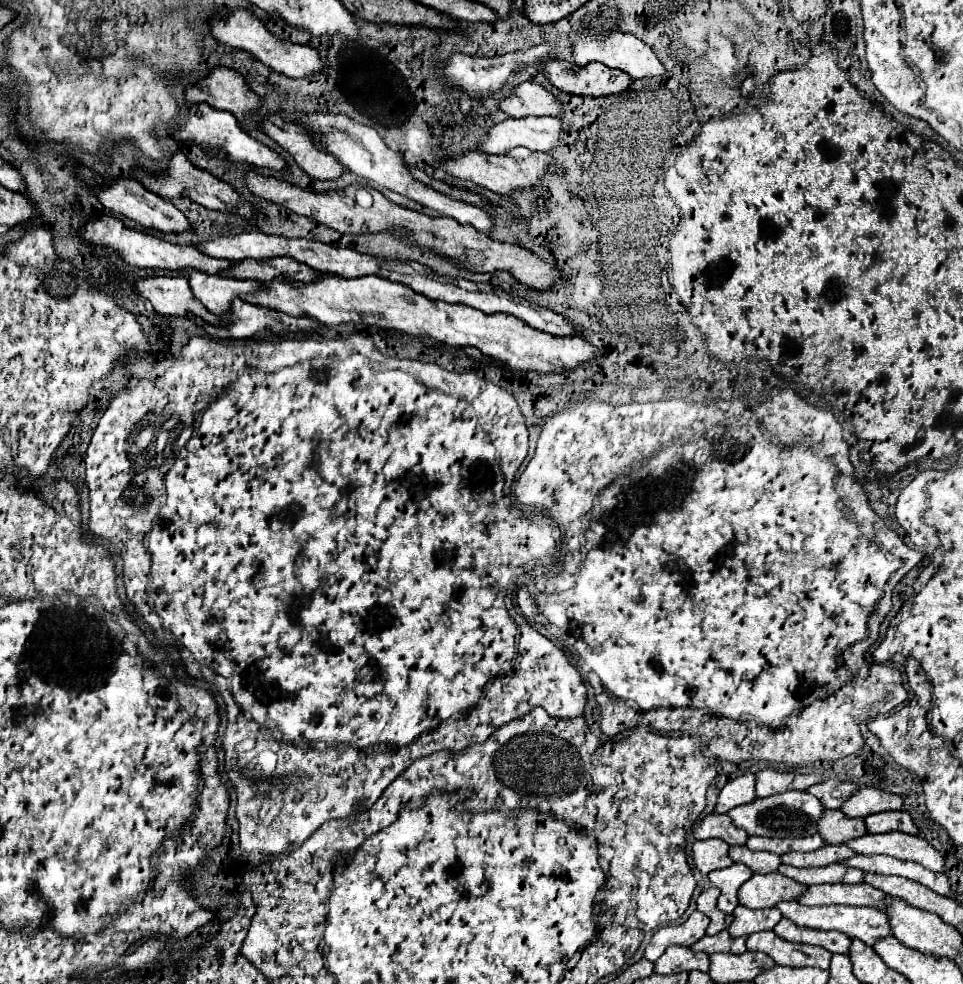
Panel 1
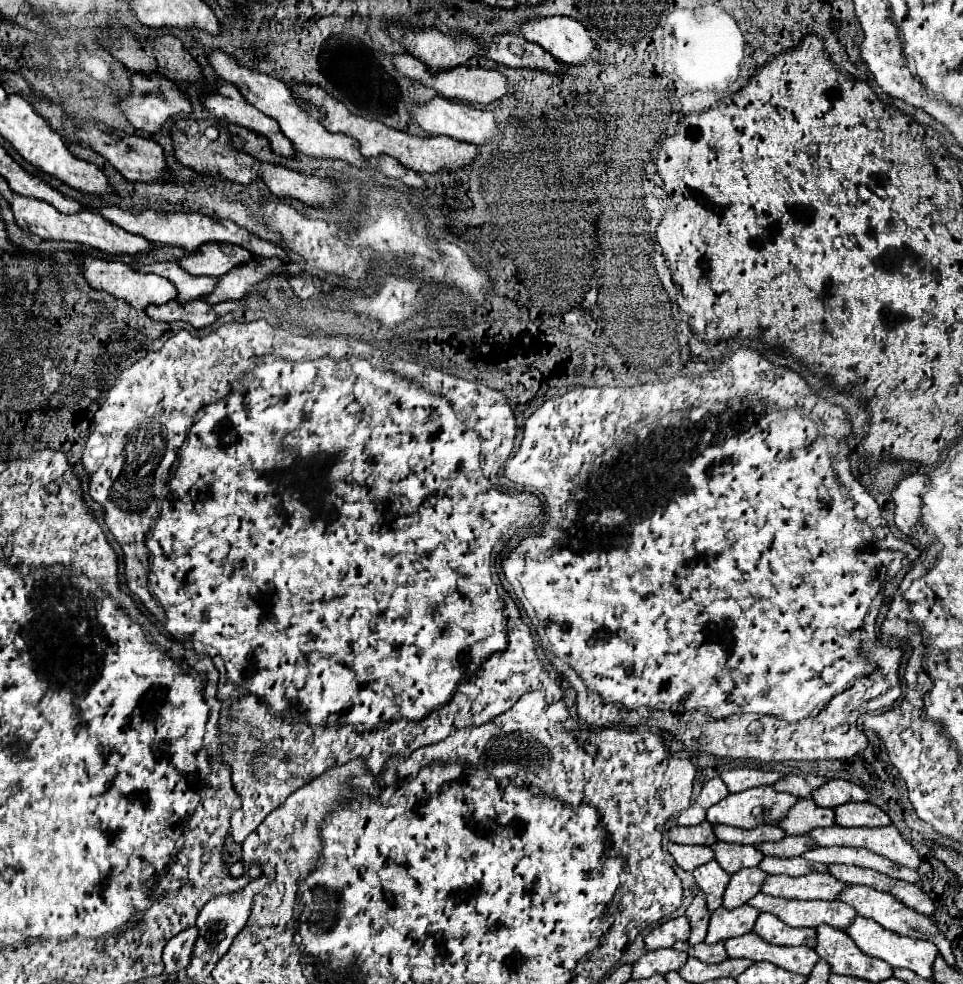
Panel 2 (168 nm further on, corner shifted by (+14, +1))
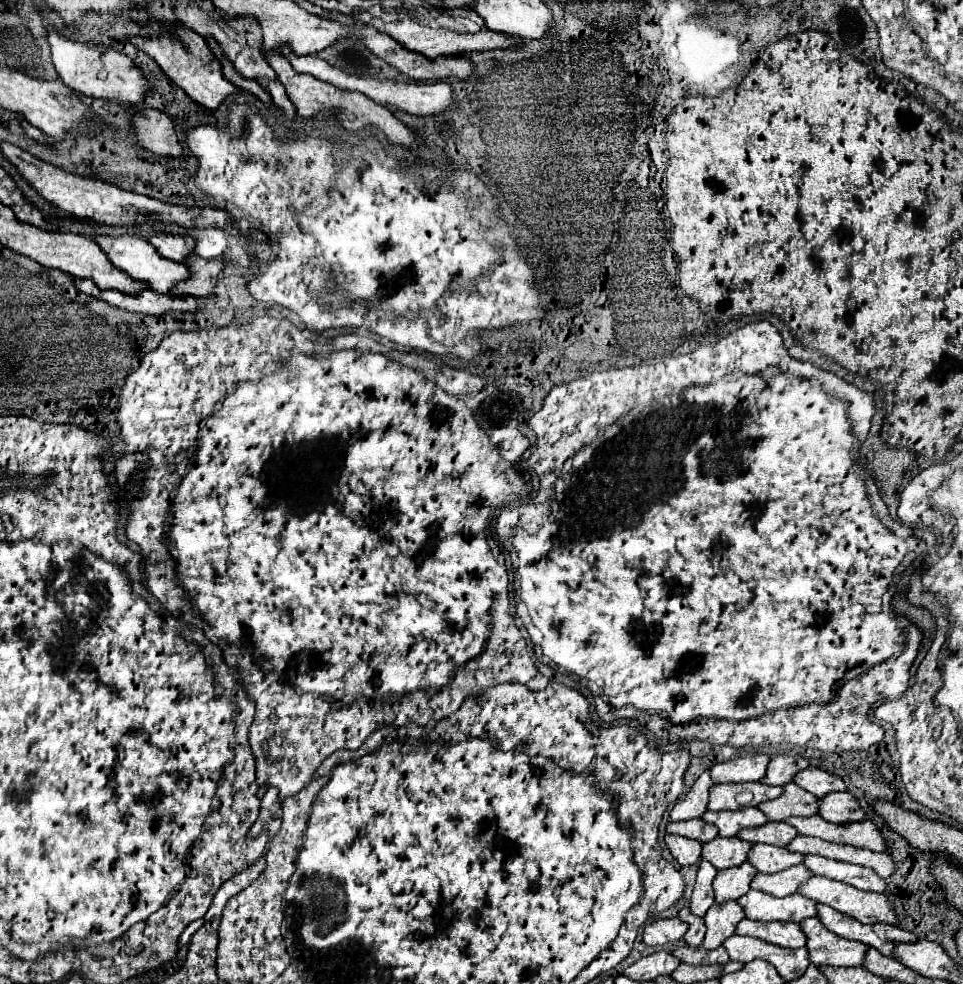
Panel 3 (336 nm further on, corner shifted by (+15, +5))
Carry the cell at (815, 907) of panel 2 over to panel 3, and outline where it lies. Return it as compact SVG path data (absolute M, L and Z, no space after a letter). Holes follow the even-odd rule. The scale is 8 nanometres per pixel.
M749 890L745 896L739 898L739 904L743 906L747 918L751 920L763 920L763 922L803 922L805 918L811 918L817 914L817 902L811 898L805 898L801 894L775 898L771 894Z

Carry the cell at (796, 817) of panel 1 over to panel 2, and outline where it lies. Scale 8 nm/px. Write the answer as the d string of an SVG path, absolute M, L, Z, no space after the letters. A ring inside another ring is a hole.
M758 786L722 798L708 810L708 820L712 824L730 824L736 828L778 824L796 800L796 796L776 792L772 786Z

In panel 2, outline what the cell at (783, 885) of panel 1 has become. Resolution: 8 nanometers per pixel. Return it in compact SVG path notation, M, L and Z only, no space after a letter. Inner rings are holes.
M742 868L736 874L732 874L726 892L724 892L724 908L734 910L742 904L746 904L752 896L760 892L760 886L764 882L766 874L760 868Z

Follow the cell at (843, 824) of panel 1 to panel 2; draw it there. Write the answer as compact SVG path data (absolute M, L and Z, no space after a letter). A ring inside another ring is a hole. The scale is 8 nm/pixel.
M798 798L778 826L786 834L808 834L812 828L834 826L834 810L814 804L812 798Z

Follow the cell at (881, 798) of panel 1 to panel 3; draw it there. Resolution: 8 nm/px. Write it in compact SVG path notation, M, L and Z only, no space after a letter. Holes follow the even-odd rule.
M807 768L803 770L801 774L797 774L793 778L793 782L801 788L805 788L807 792L811 792L813 796L817 798L823 798L823 794L831 794L831 792L843 792L847 790L845 788L845 782L835 776L835 774L829 774L825 770L819 770L819 768Z

